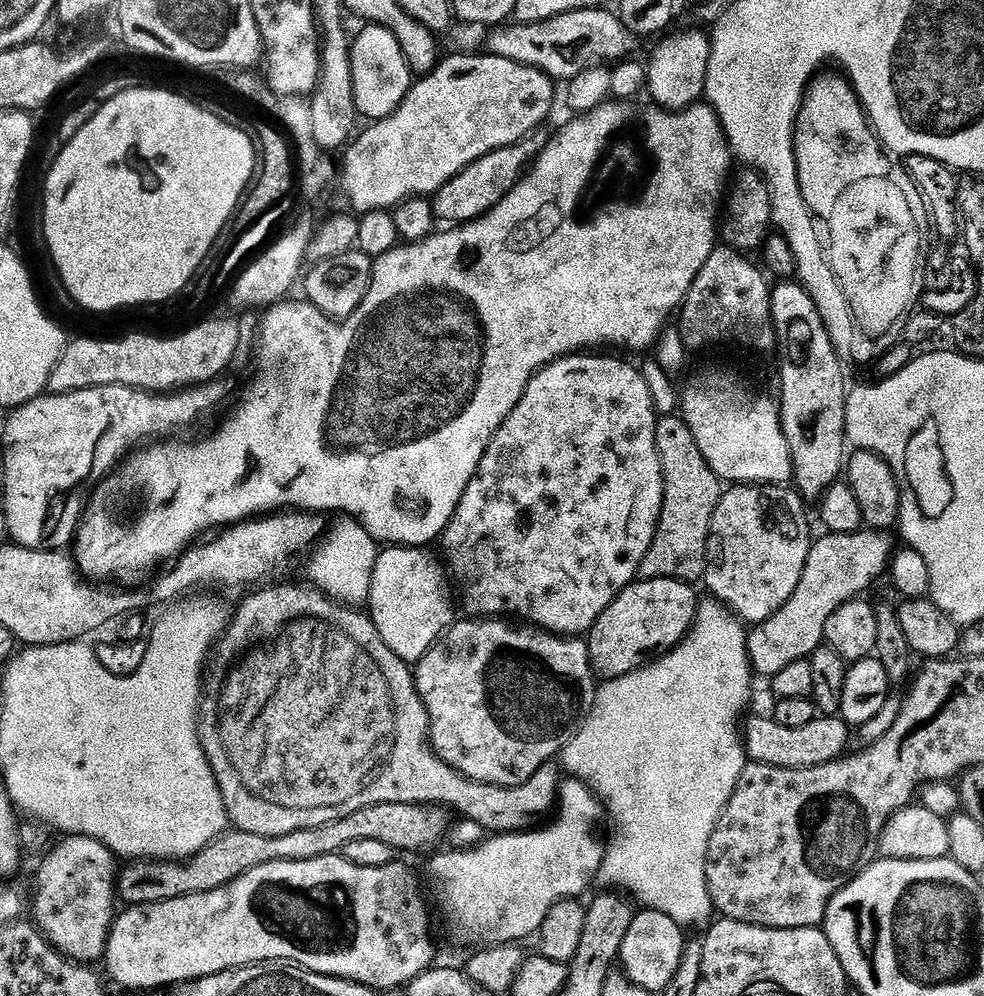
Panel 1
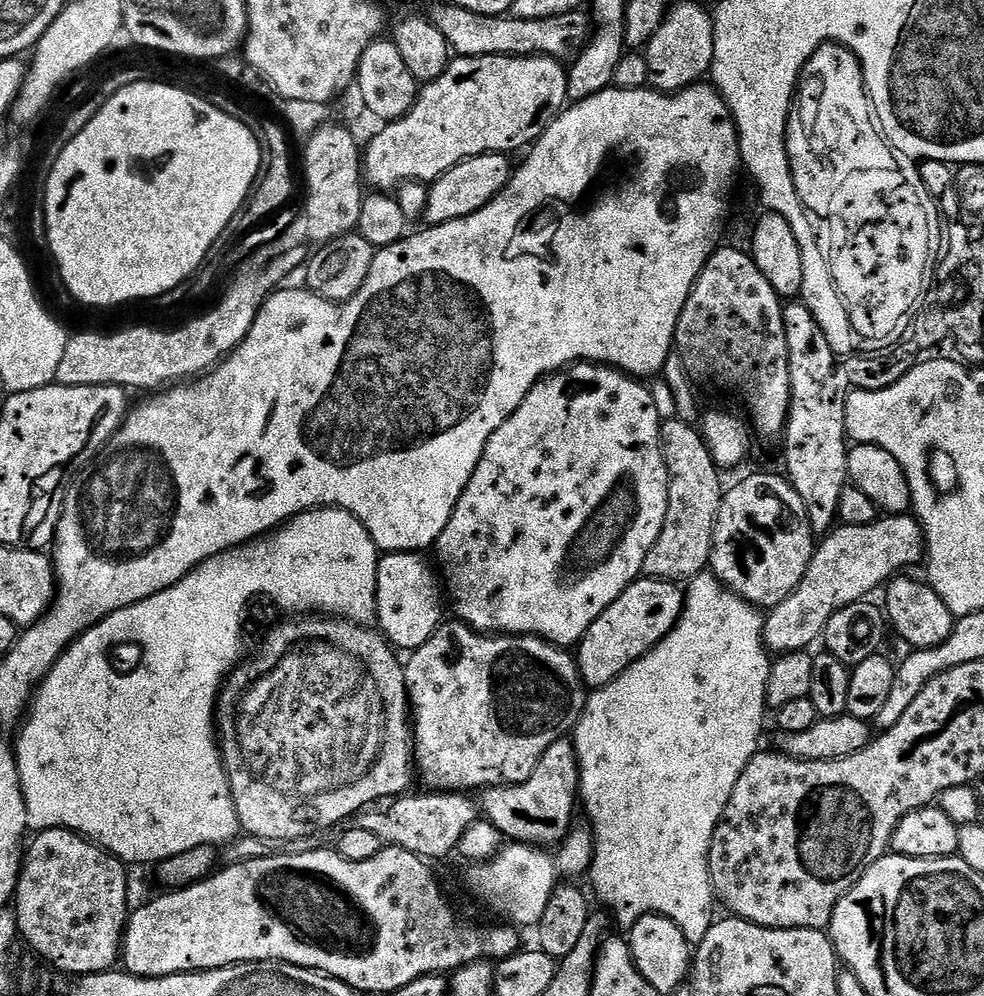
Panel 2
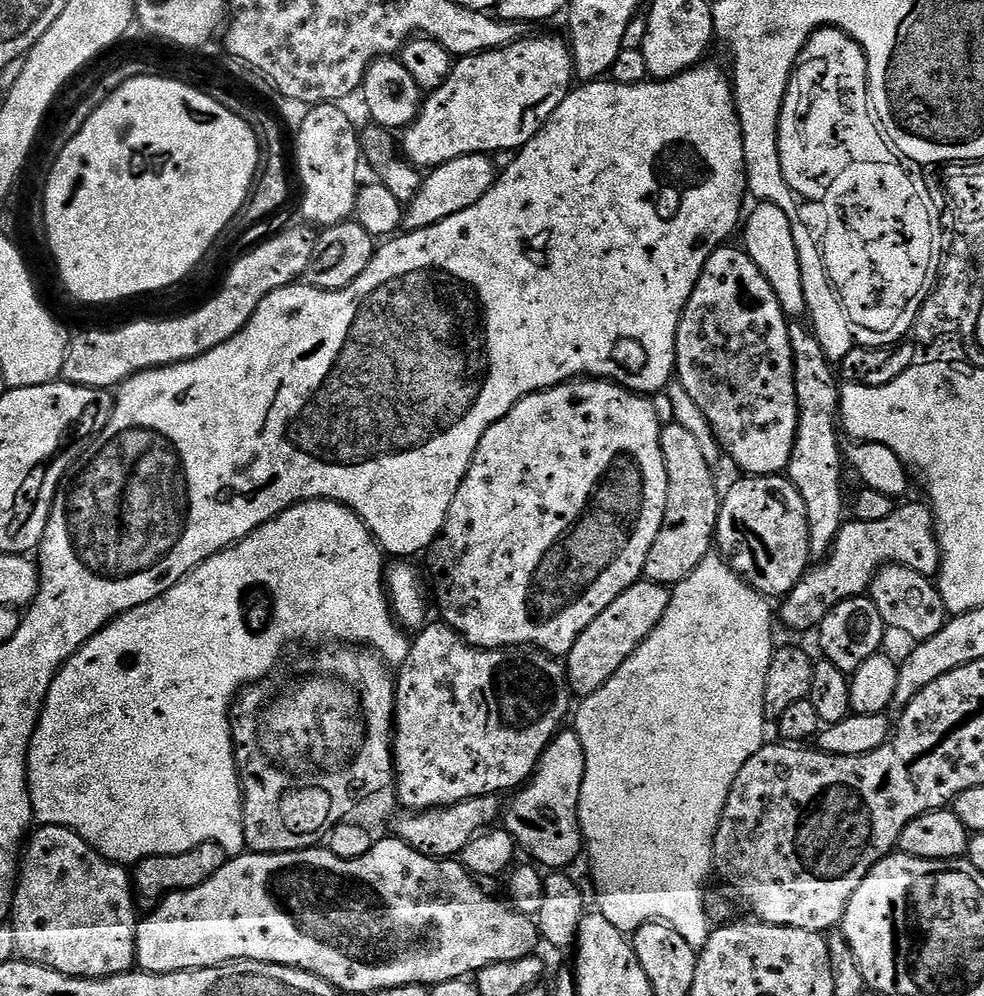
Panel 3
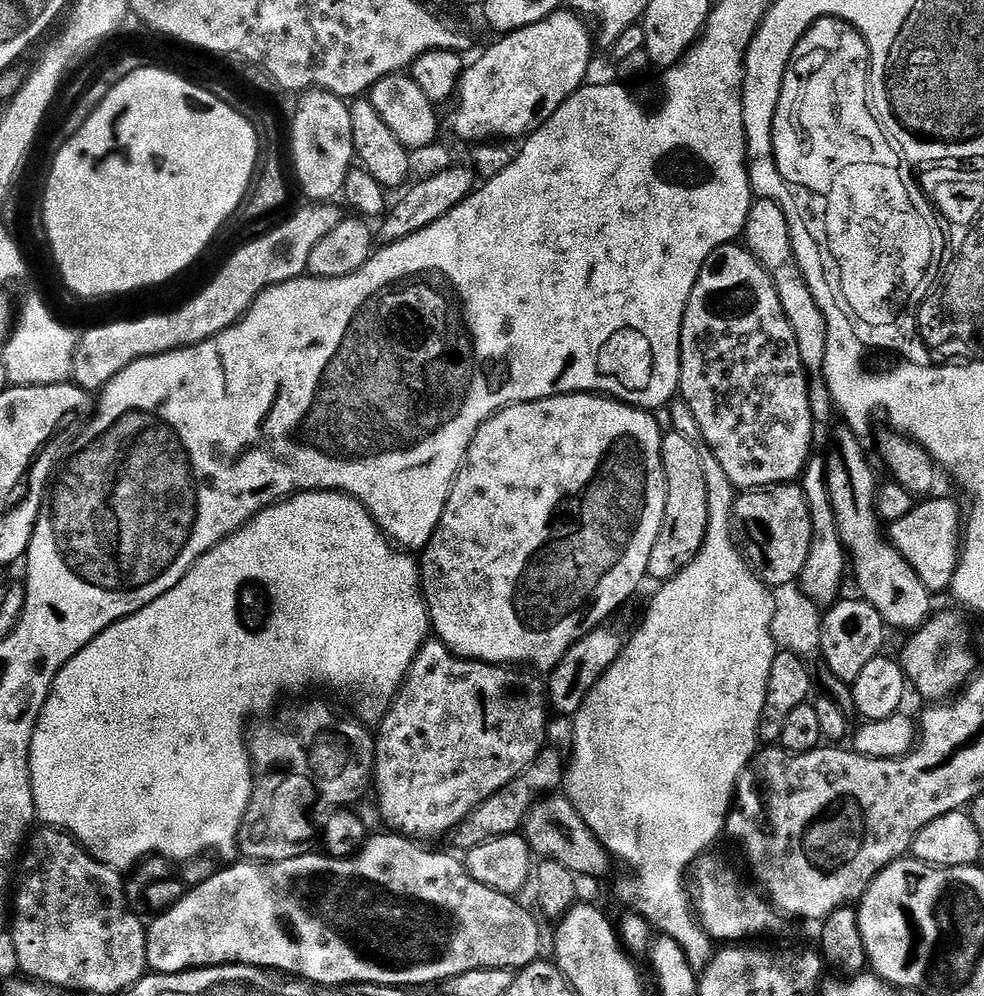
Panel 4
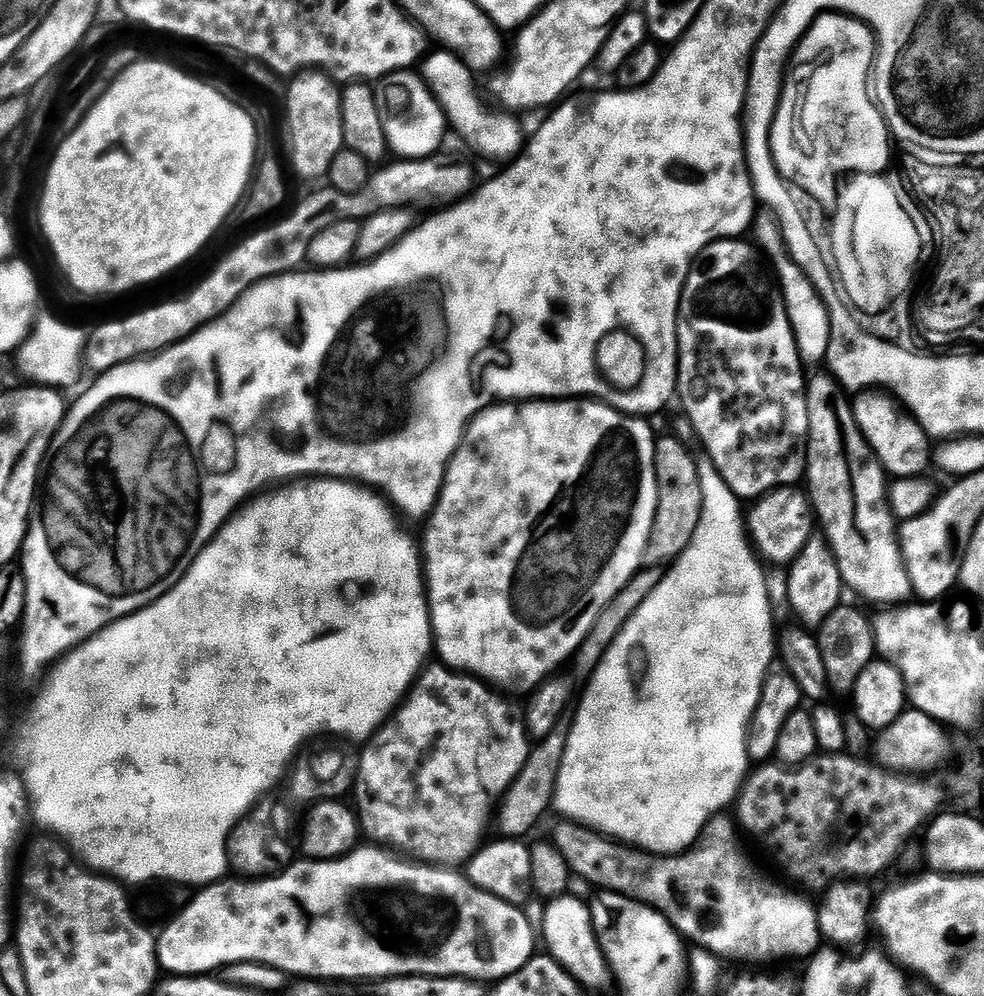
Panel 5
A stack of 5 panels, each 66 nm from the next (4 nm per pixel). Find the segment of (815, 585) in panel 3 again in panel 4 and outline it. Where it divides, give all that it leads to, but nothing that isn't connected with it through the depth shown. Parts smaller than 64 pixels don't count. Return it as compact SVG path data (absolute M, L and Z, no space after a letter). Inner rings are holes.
M936 497L917 503L910 514L893 521L888 529L889 543L906 558L923 585L933 594L946 592L952 585L960 564L964 529L964 516L957 504L948 498Z

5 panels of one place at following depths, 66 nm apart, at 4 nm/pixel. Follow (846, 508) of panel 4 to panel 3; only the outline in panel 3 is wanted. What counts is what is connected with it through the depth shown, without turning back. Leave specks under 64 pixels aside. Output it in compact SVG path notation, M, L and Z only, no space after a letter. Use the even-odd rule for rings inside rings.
M888 563L880 569L872 580L870 595L885 625L891 631L893 628L896 632L905 632L912 642L928 640L945 626L946 609L939 587L929 577L899 563Z

